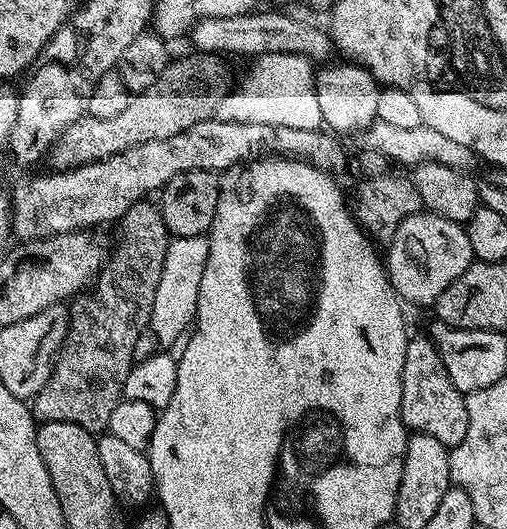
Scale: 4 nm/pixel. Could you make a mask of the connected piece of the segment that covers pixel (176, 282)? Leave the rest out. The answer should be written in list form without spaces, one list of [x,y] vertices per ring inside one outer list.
[[[208,236],[173,237],[163,259],[163,275],[159,275],[159,287],[155,291],[150,332],[154,333],[160,346],[171,347],[189,326],[197,314],[199,283],[203,283],[203,271],[209,258]]]

